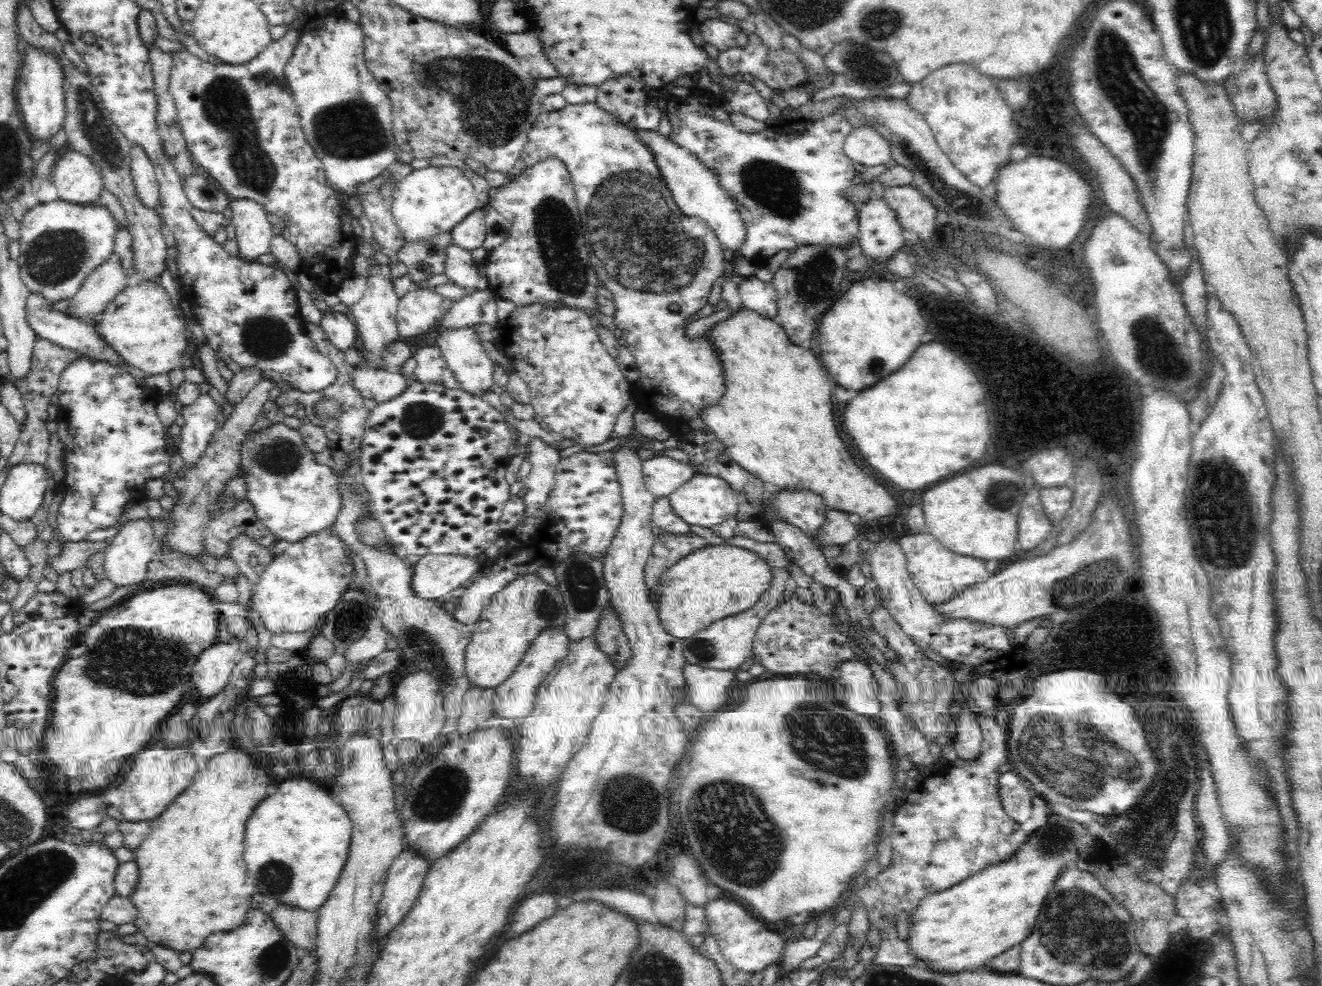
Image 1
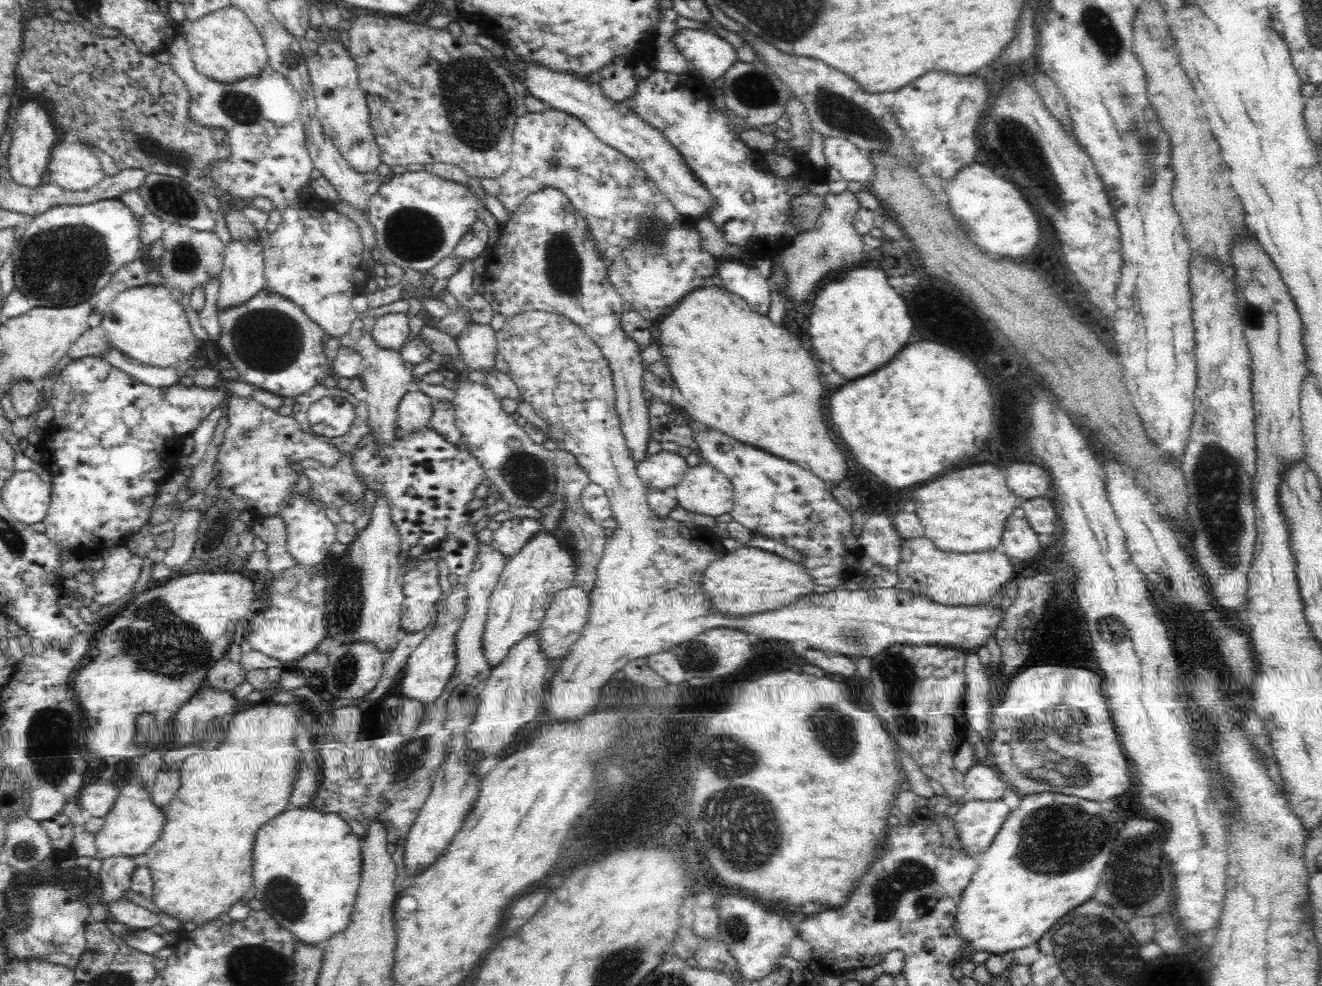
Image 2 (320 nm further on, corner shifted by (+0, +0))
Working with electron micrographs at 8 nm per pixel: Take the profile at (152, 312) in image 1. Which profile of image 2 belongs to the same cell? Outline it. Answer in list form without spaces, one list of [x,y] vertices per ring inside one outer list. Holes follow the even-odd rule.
[[[145,285],[120,292],[101,318],[112,346],[141,363],[158,368],[178,366],[197,350],[199,342],[190,329],[185,309],[163,285]]]

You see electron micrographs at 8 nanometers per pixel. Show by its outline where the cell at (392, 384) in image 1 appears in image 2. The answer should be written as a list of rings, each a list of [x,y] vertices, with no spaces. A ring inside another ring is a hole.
[[[411,388],[400,400],[398,408],[397,425],[406,430],[422,430],[432,418],[432,398],[422,391]]]

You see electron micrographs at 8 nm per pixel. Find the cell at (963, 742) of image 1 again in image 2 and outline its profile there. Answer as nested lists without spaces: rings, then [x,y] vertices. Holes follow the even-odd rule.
[[[976,764],[965,774],[965,789],[971,800],[998,800],[1004,796],[1005,782],[1002,782],[996,768]]]

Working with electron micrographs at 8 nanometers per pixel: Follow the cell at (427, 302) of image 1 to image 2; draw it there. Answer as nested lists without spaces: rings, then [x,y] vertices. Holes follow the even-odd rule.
[[[404,312],[389,313],[376,318],[371,331],[375,345],[386,351],[399,352],[410,334],[408,323],[408,313]]]

